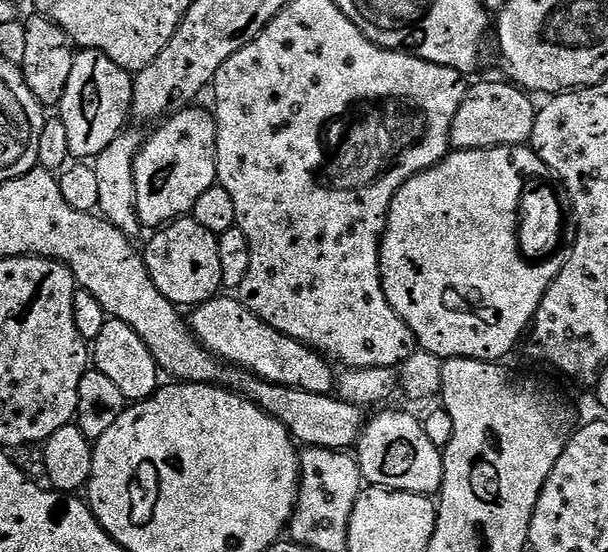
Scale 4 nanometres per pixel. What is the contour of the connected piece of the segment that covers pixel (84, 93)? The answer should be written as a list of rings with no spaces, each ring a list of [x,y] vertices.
[[[83,49],[75,52],[72,63],[72,75],[68,75],[68,87],[64,87],[64,95],[60,102],[60,116],[68,131],[68,147],[71,158],[93,159],[99,157],[127,128],[126,120],[131,120],[134,103],[134,79],[125,69],[121,69],[108,55],[98,49]]]

